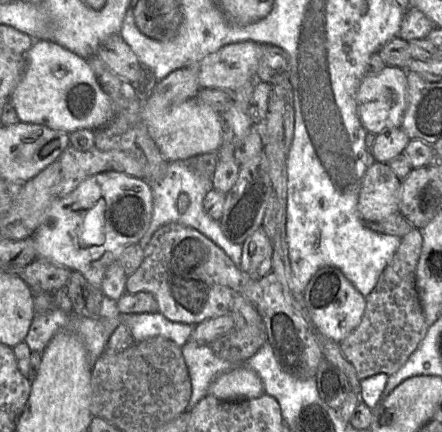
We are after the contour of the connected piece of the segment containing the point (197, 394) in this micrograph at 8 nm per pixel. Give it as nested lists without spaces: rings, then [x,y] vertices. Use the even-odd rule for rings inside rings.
[[[188,340],[181,347],[192,383],[192,394],[187,411],[209,394],[211,383],[221,374],[234,370],[241,363],[232,363],[219,358],[209,344]]]

